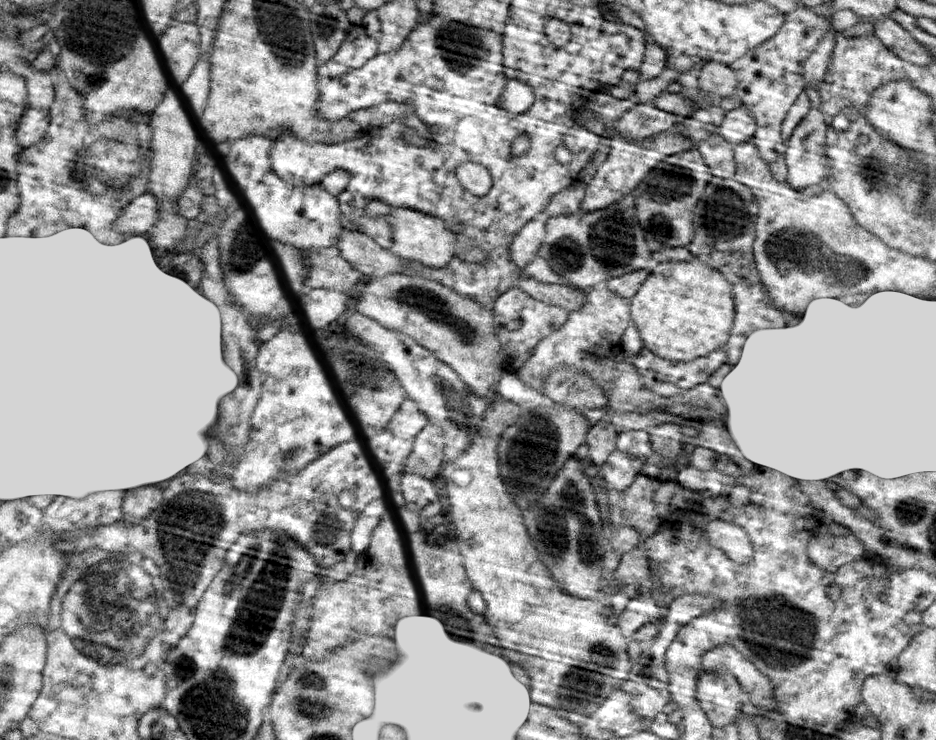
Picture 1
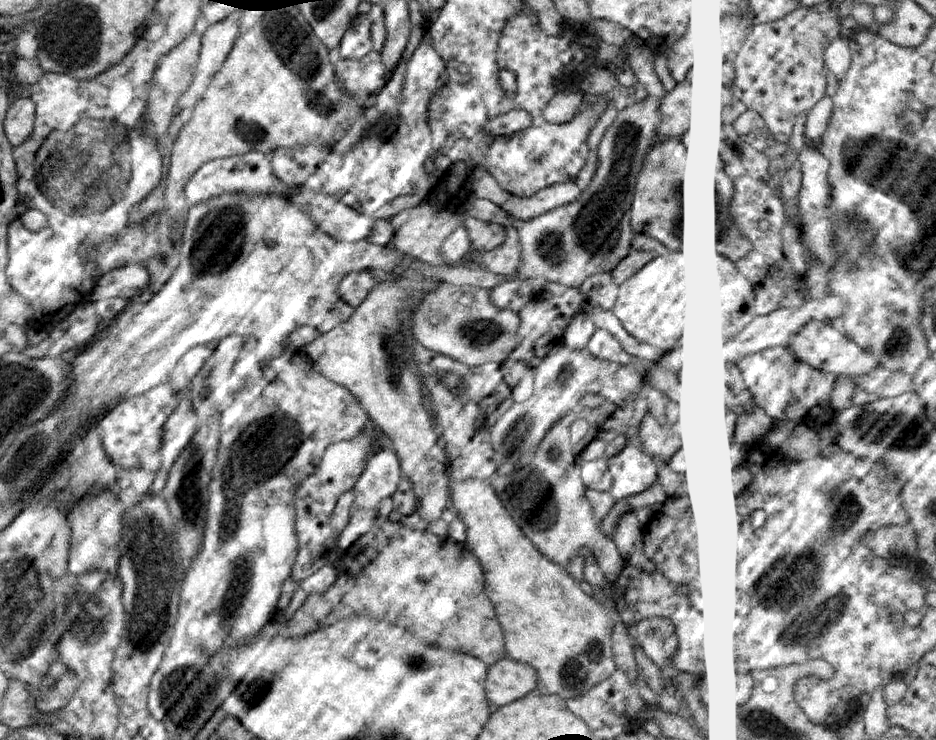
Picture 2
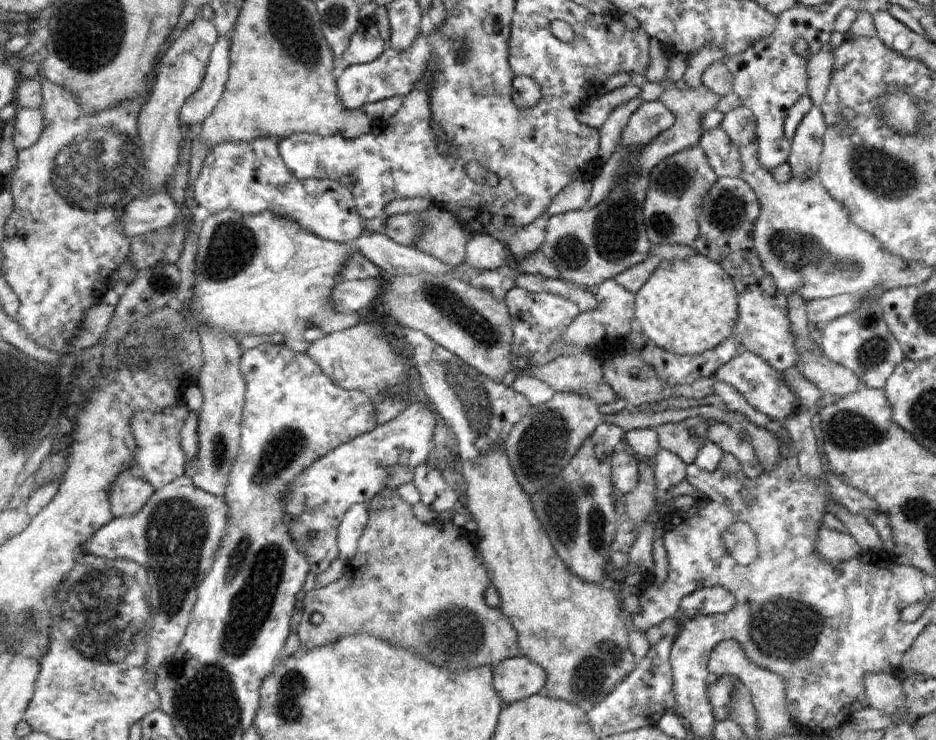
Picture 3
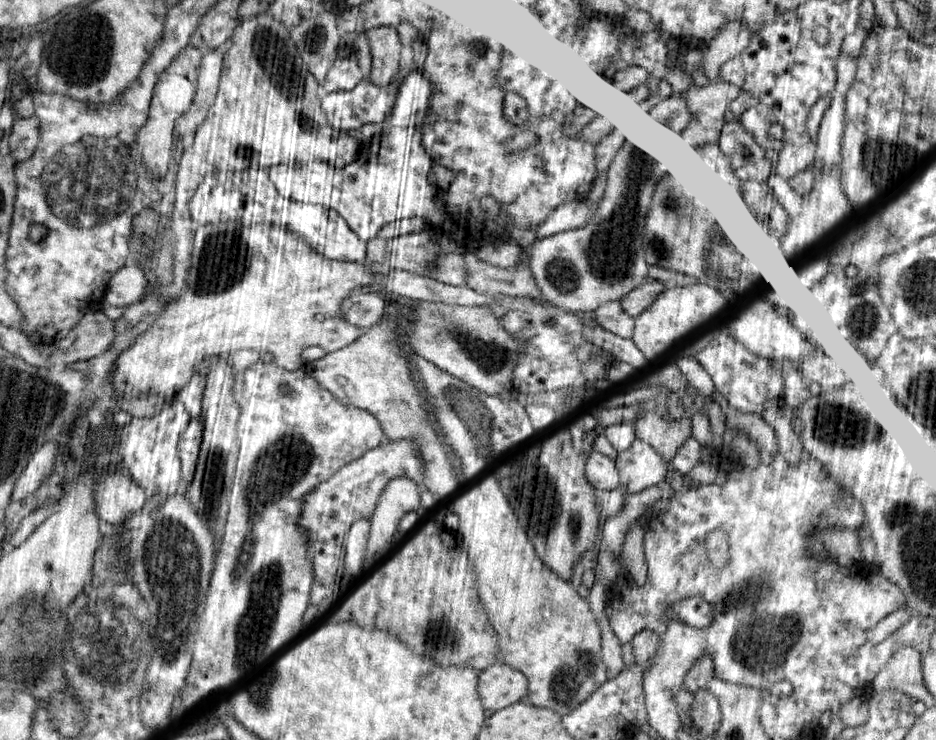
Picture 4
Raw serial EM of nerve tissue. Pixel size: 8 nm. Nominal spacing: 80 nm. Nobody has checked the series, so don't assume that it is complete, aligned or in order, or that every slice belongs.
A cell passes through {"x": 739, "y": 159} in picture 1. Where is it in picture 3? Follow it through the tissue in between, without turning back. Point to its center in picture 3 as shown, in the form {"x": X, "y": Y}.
{"x": 806, "y": 241}

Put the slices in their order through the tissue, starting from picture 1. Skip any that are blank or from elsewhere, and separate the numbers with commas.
1, 3, 4, 2

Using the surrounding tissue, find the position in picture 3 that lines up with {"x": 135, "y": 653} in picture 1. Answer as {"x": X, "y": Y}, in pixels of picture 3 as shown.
{"x": 129, "y": 656}

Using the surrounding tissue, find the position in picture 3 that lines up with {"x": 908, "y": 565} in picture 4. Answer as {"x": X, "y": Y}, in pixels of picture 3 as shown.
{"x": 929, "y": 554}

